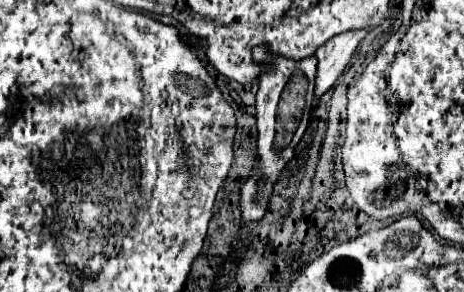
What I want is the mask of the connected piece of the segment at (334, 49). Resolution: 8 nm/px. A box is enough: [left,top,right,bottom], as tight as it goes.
[315,27,367,99]

